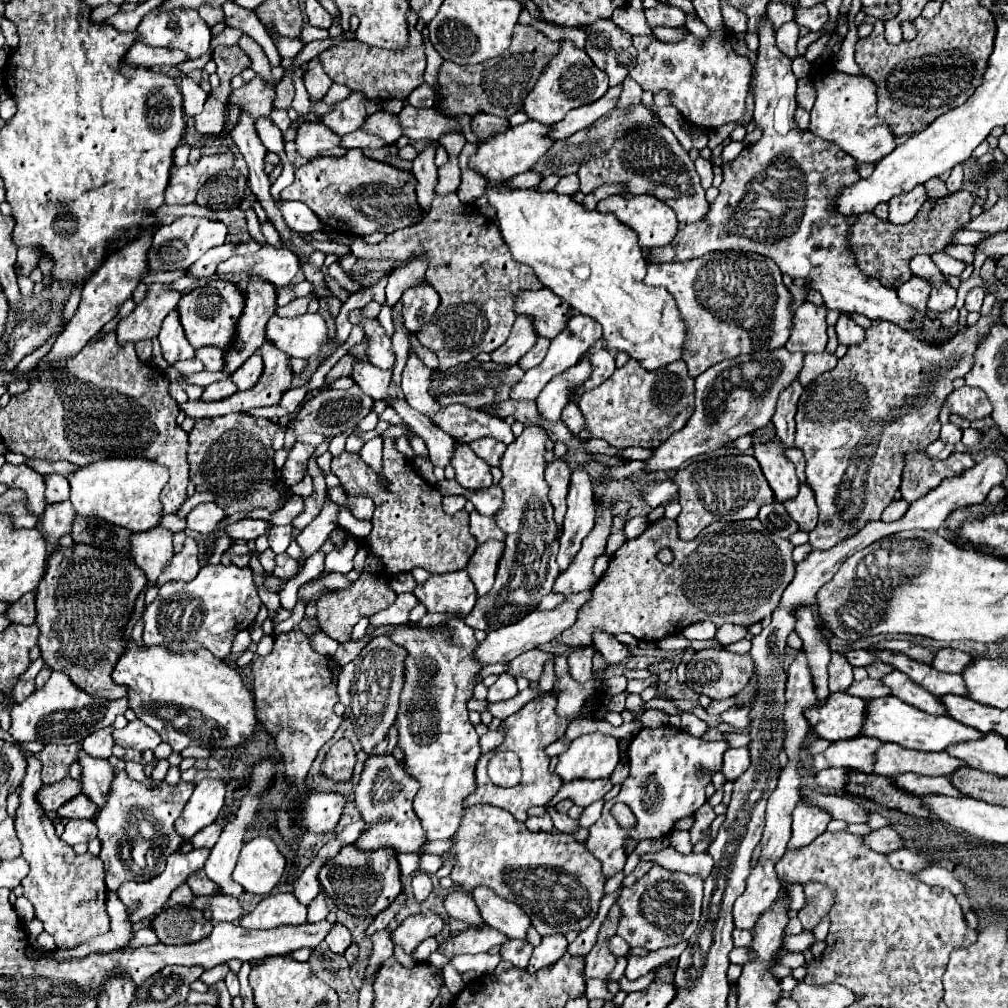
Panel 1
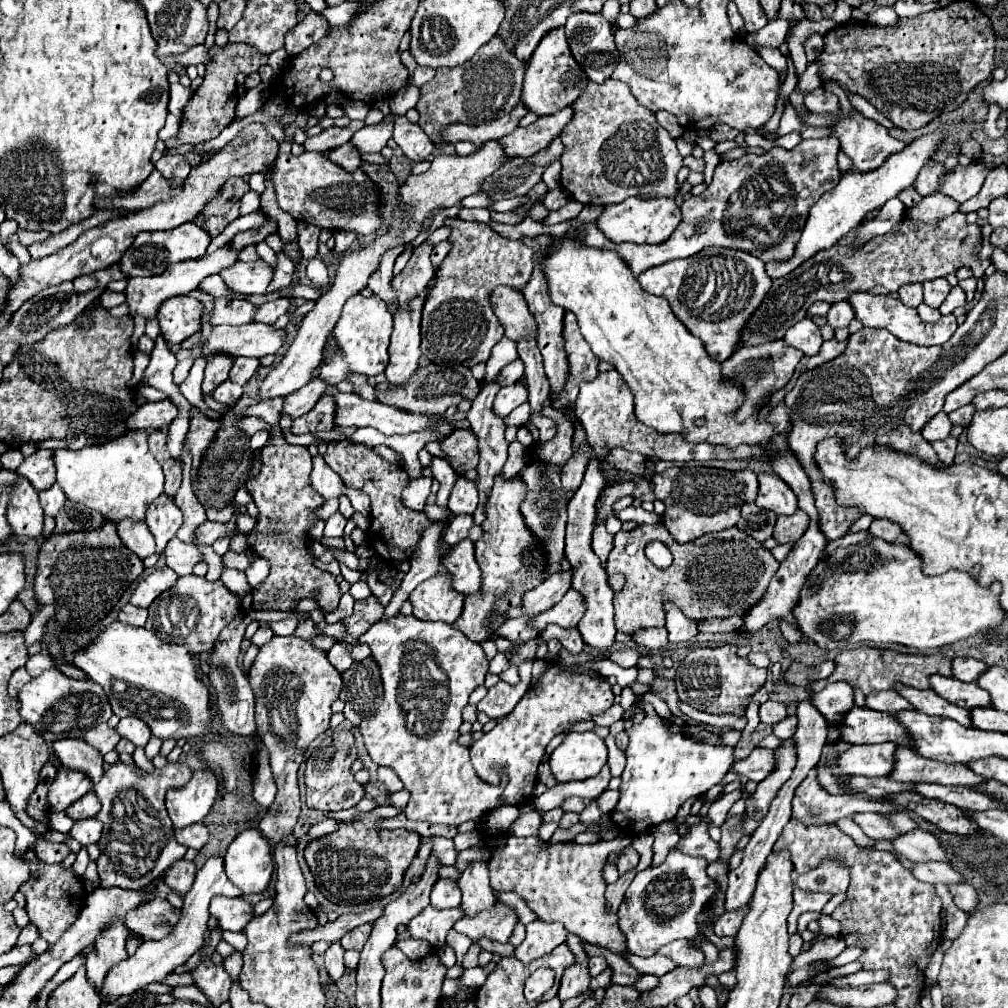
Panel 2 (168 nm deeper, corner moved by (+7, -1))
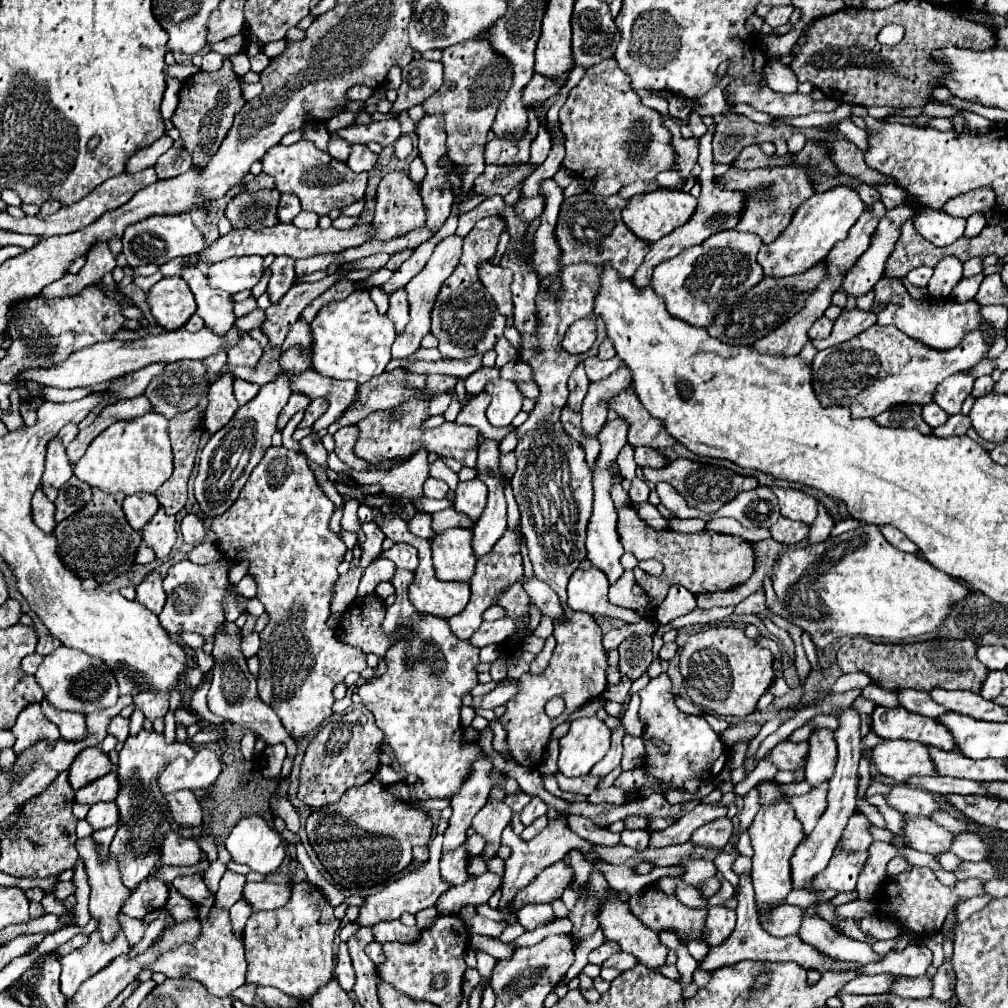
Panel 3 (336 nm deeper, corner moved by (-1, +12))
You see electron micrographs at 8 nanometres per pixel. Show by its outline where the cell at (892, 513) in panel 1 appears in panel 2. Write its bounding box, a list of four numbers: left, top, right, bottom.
[870,520,902,542]

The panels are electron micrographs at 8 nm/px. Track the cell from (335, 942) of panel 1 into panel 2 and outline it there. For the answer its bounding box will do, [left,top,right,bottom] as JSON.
[324,942,346,982]

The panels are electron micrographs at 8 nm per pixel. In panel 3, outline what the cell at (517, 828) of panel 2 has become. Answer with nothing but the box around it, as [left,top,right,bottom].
[520,797,546,825]

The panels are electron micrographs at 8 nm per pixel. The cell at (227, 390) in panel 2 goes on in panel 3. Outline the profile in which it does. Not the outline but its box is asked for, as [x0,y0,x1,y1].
[234,379,260,405]

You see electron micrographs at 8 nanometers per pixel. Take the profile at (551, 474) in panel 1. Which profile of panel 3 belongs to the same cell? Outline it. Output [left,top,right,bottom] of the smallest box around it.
[568,363,590,411]

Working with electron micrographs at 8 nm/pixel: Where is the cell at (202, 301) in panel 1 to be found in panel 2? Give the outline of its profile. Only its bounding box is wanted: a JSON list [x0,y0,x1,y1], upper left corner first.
[158,296,206,344]

